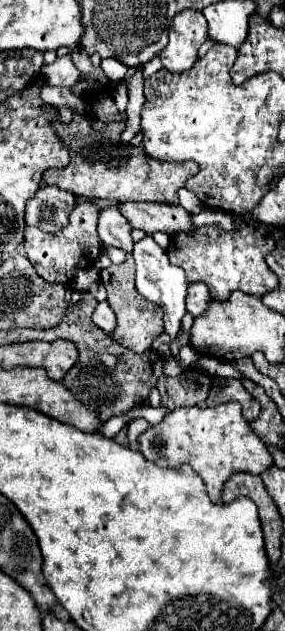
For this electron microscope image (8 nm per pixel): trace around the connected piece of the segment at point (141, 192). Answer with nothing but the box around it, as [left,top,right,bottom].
[43,119,197,205]

